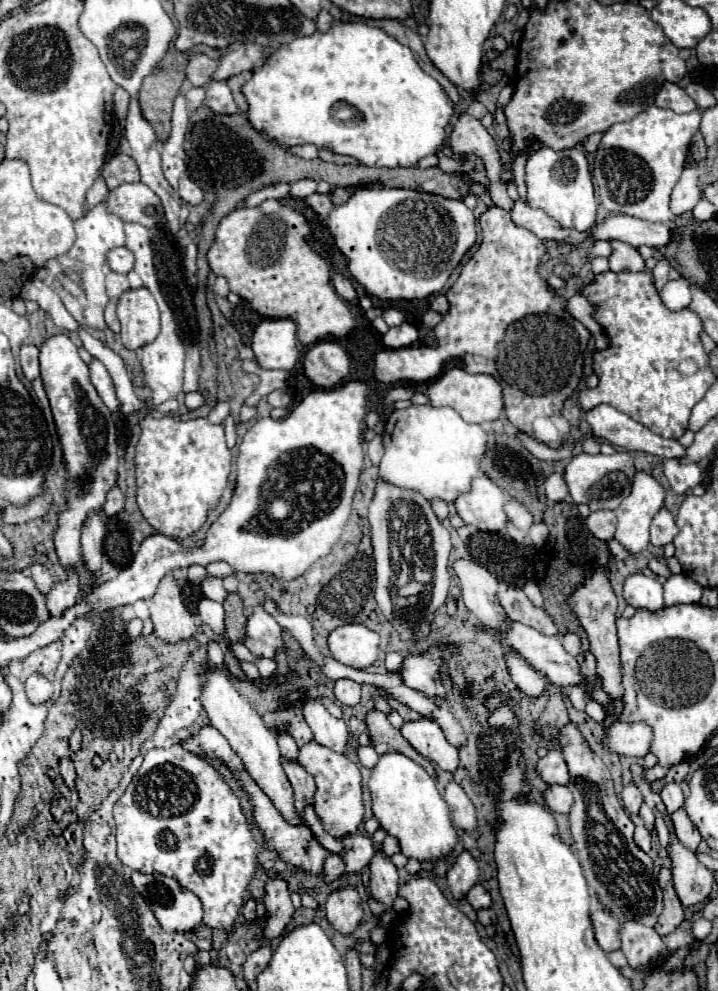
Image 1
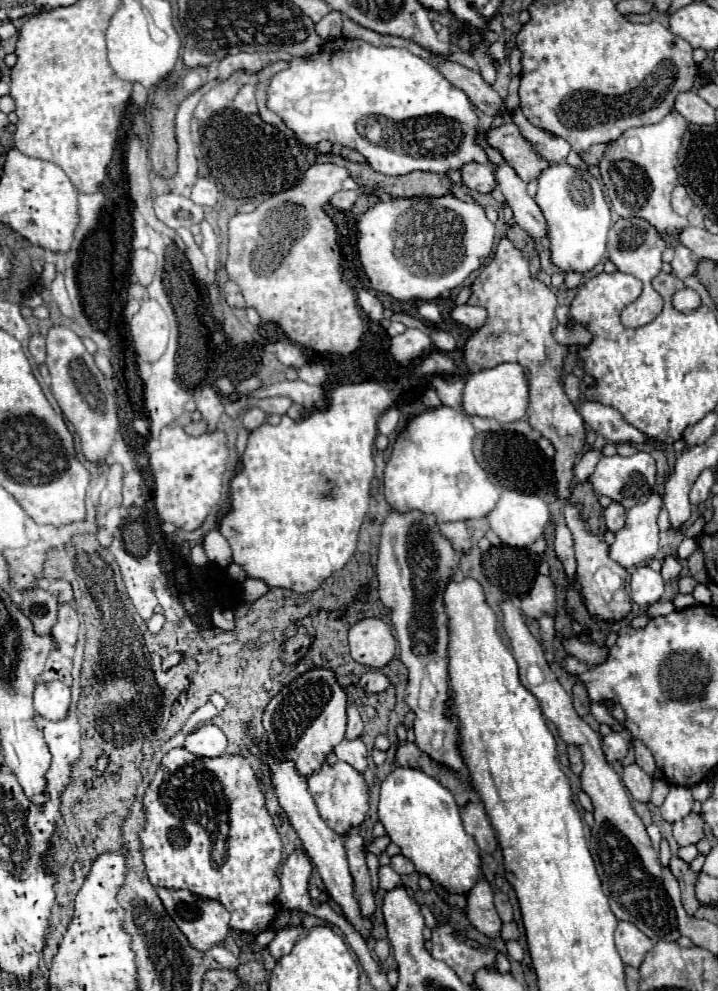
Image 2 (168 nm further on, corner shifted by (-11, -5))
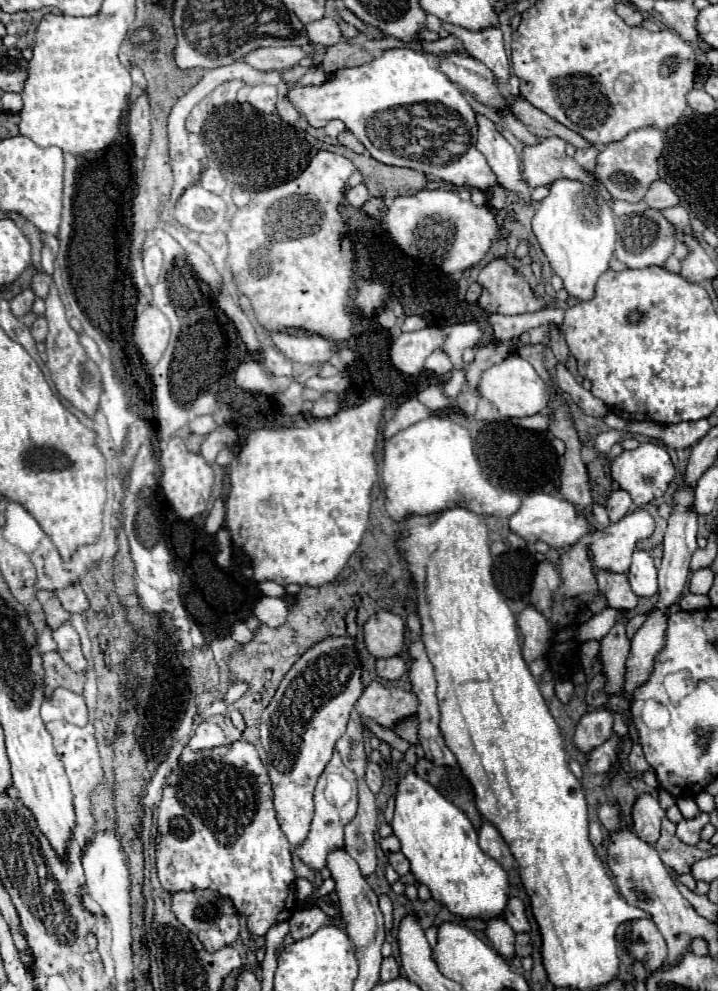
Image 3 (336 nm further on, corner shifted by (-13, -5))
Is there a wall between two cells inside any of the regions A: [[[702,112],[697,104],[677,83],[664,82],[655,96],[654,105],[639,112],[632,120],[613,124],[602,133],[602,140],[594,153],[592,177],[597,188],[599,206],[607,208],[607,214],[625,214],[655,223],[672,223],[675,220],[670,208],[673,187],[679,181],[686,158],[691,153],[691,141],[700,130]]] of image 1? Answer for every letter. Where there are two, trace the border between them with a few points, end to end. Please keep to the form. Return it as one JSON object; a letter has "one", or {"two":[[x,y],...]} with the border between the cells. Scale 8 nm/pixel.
{"A":{"two":[[653,105],[672,109],[677,113],[697,110]]}}

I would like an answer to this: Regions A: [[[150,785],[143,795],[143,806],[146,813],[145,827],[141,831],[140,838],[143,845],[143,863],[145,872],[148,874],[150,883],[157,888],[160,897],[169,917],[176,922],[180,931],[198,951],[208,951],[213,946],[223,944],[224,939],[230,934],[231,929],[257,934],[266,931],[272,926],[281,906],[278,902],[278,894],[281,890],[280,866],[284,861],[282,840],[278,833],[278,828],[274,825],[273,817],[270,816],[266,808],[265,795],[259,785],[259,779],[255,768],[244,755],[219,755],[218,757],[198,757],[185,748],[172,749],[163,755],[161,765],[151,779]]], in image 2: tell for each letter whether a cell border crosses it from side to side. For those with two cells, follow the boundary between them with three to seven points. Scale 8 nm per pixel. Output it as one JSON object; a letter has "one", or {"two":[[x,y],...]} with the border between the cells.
{"A":{"two":[[157,888],[185,888],[200,896],[214,898],[228,911],[228,923],[231,928]]}}

